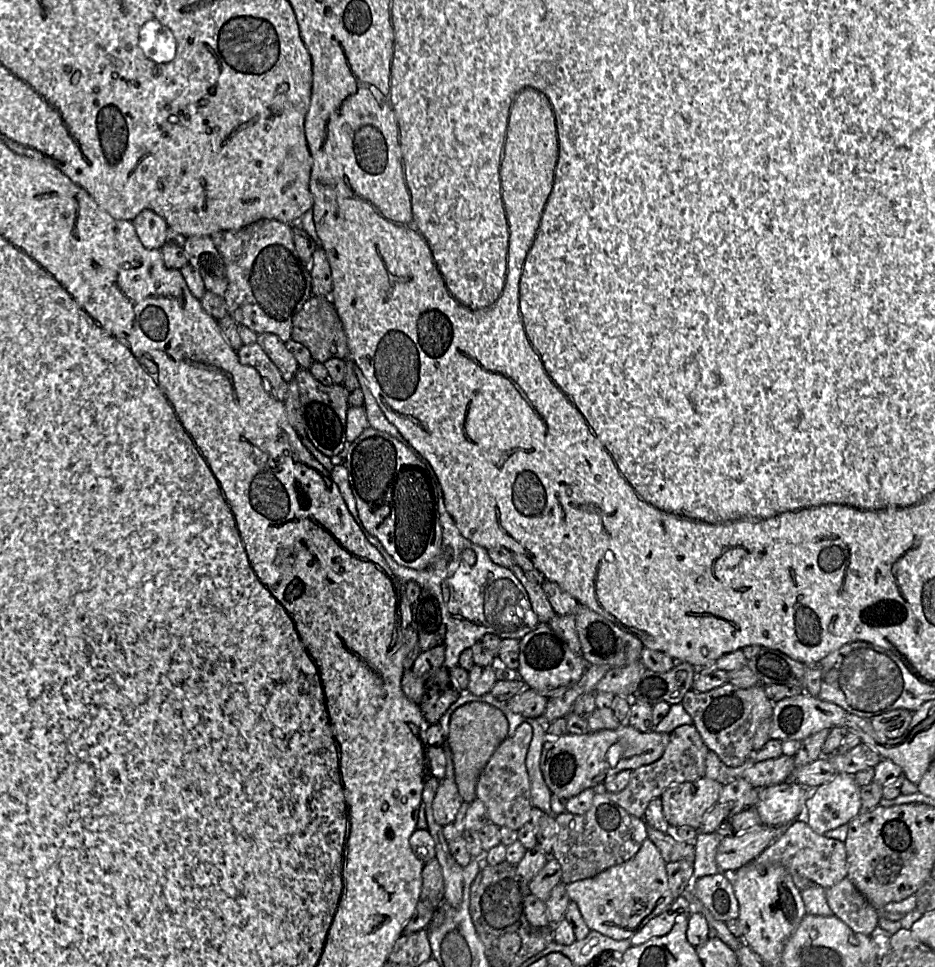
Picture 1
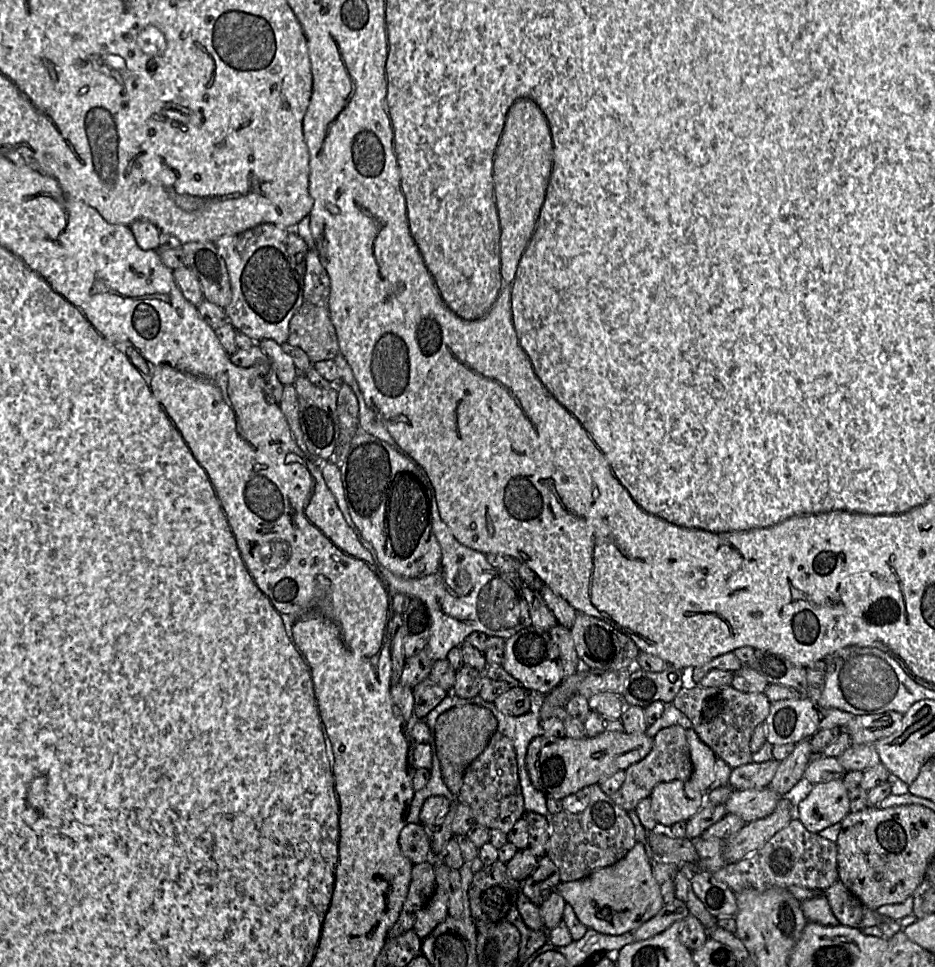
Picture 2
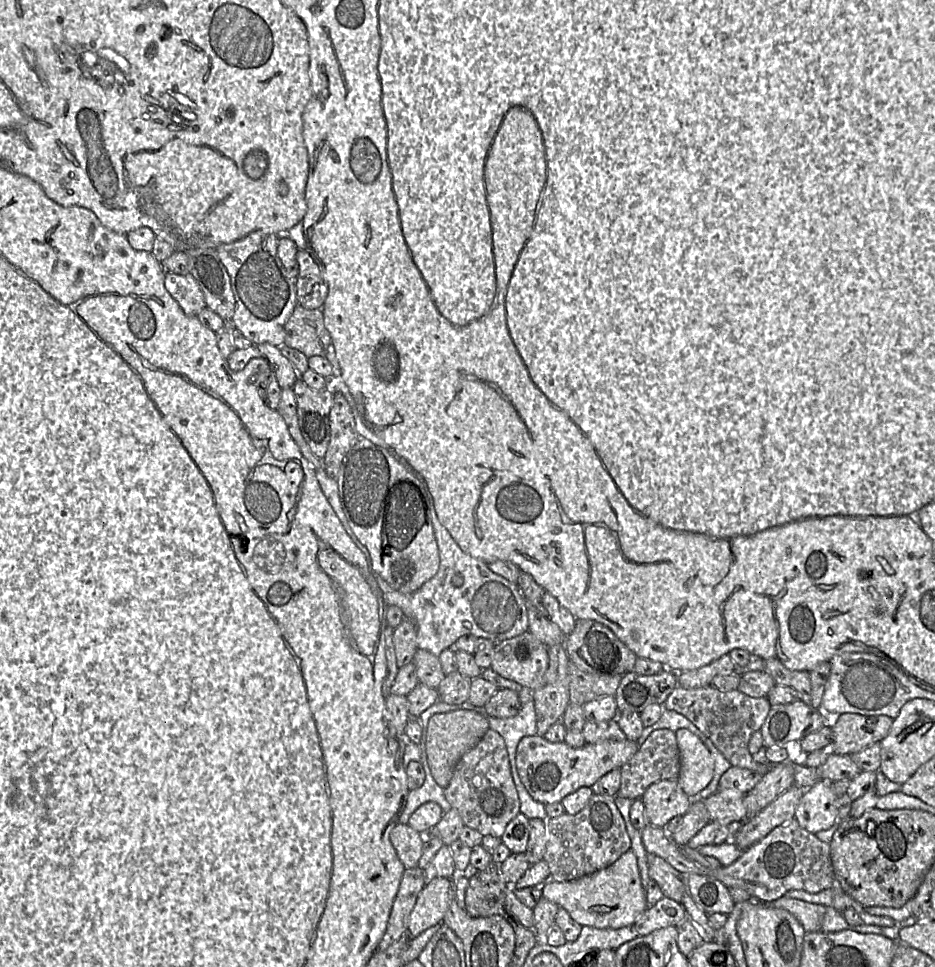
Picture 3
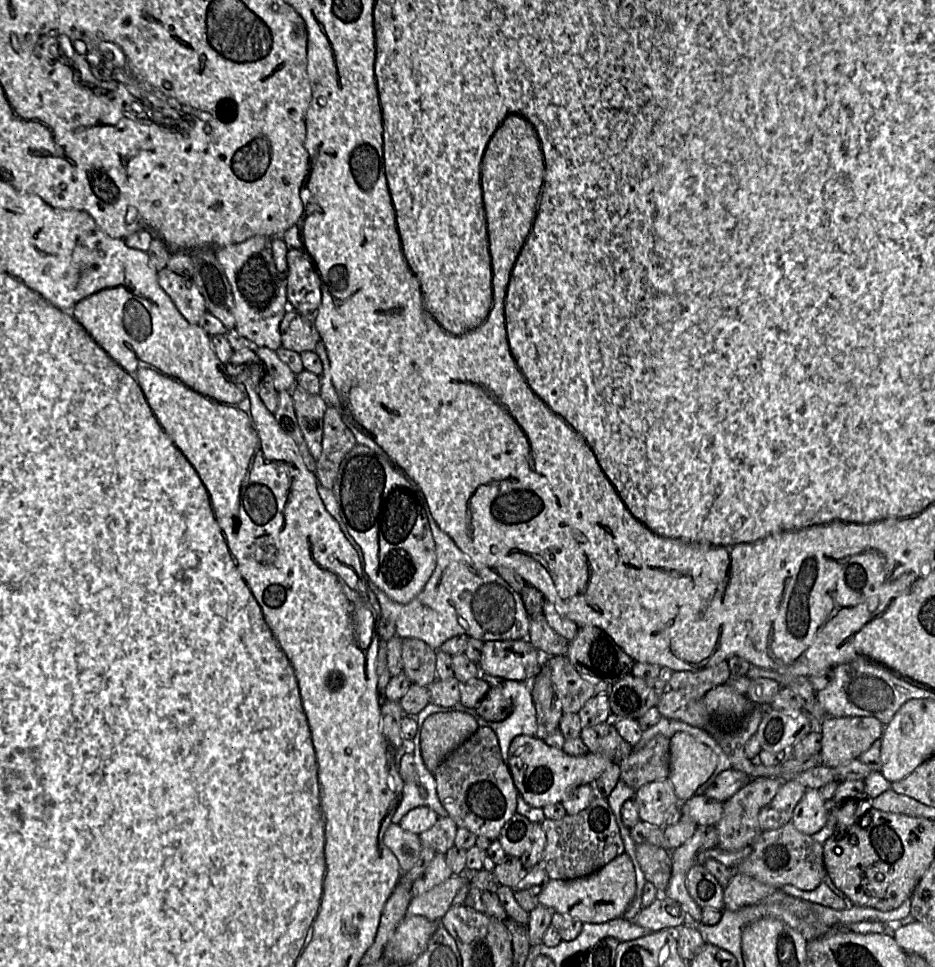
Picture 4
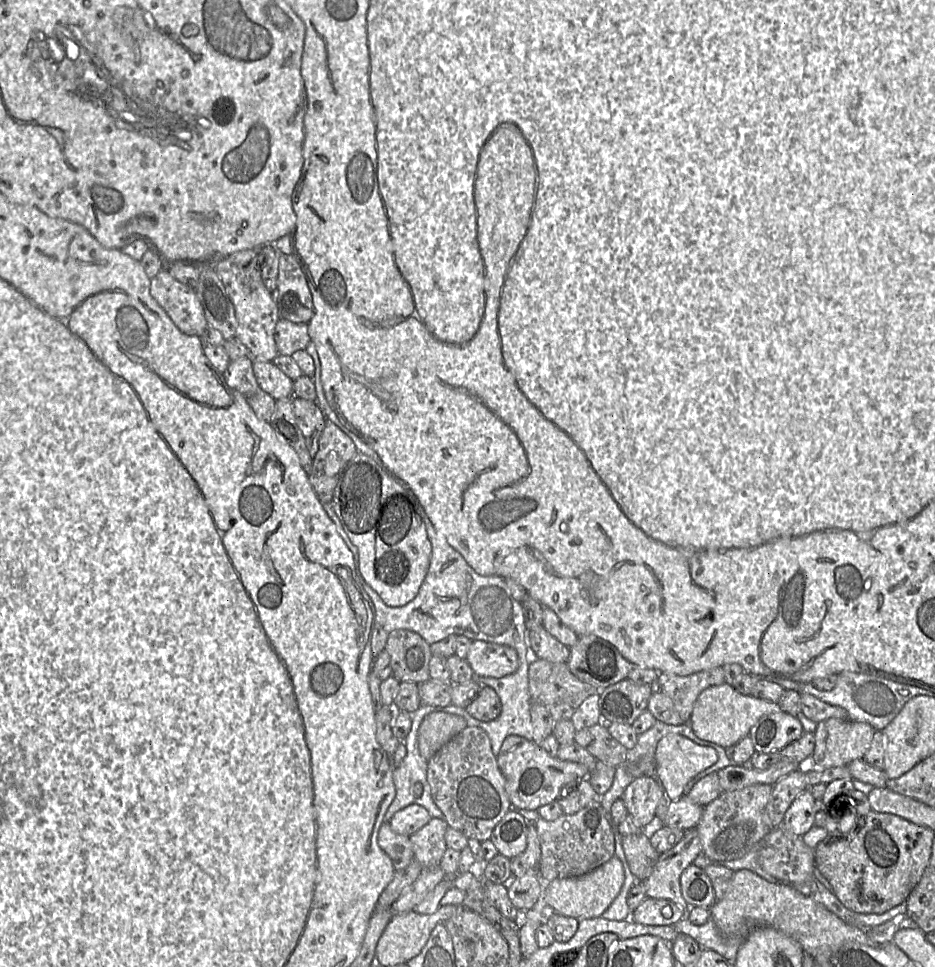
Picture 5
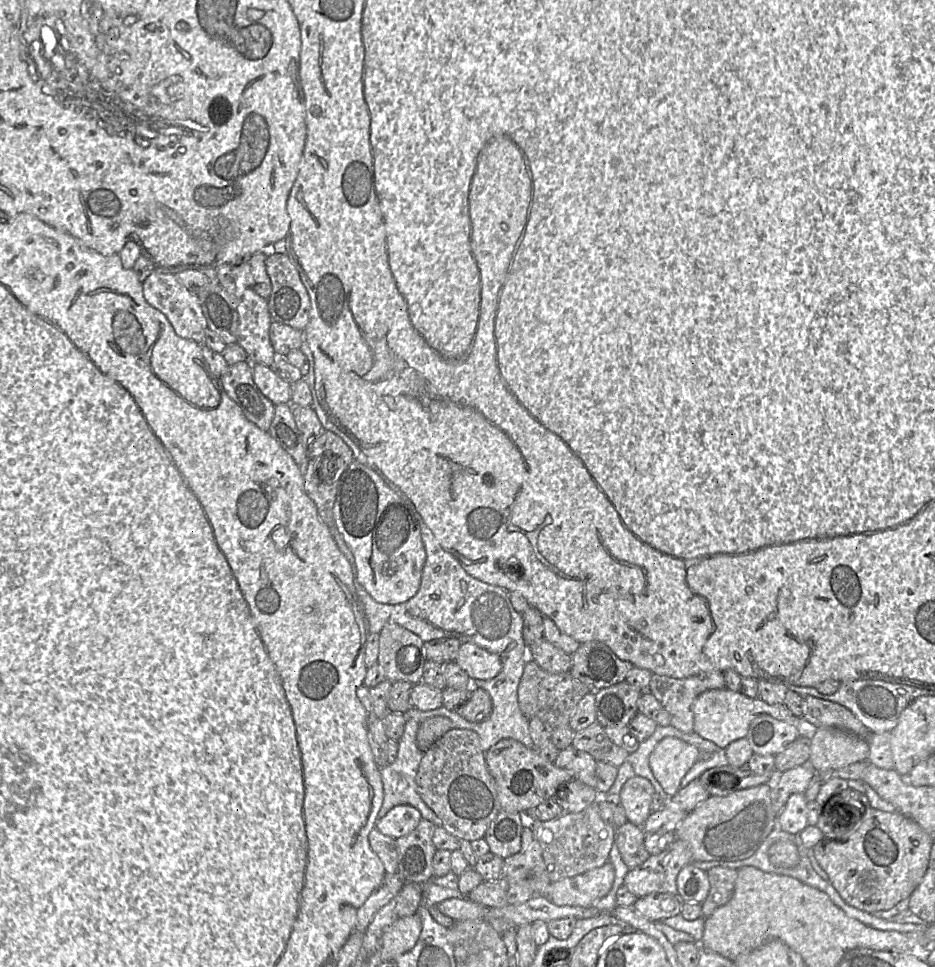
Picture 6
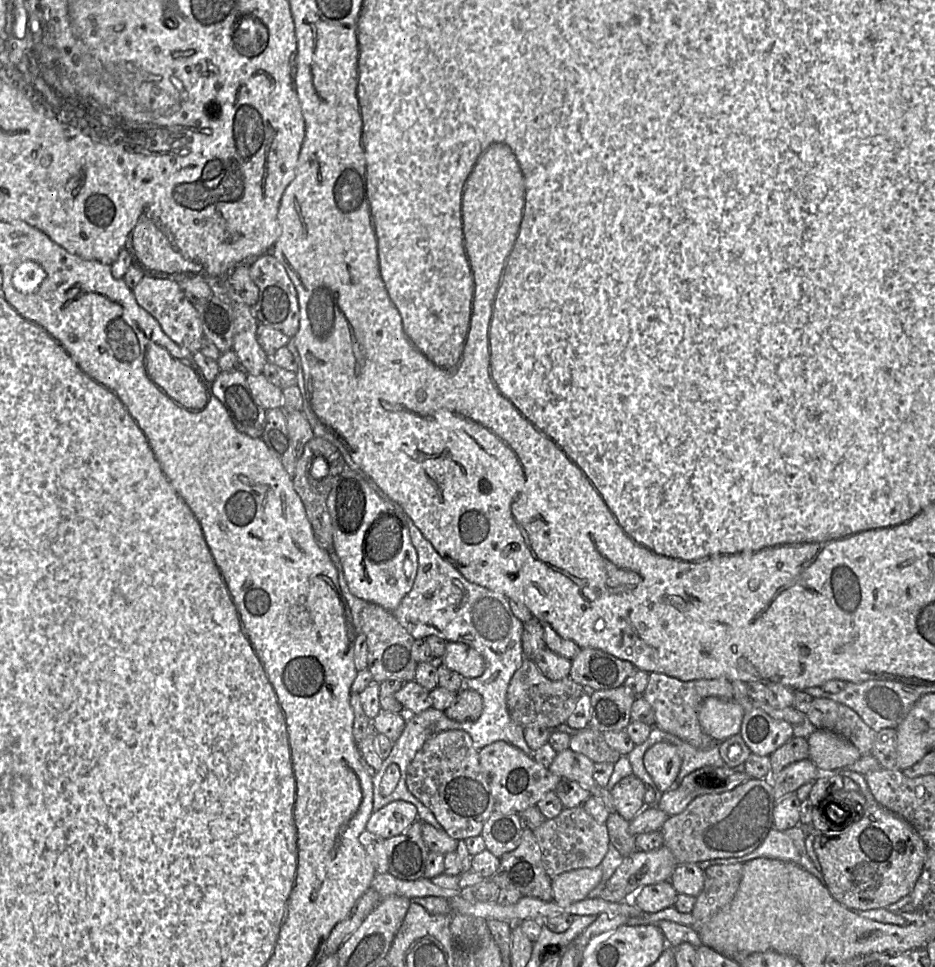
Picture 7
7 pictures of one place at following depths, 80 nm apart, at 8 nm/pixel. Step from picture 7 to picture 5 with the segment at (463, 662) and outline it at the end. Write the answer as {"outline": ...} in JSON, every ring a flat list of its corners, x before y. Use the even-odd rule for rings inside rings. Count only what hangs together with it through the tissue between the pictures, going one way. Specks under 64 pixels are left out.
{"outline":[[472,640,466,656,476,677,494,677,514,673,519,666,516,650,512,647,499,645,482,640]]}

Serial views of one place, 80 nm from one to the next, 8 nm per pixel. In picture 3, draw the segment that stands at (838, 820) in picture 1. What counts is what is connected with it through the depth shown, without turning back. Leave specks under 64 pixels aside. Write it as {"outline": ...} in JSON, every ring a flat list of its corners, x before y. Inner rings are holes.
{"outline":[[821,780,800,799,795,811,799,825,810,833,827,830,838,821,842,800,832,790,832,782]]}

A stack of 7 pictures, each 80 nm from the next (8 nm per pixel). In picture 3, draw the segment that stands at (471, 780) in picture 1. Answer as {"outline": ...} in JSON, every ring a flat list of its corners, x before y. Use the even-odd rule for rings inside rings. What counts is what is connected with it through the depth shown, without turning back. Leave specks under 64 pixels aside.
{"outline":[[471,710,436,713,429,719,426,731,422,730,421,742,424,742,432,777,439,786,448,786,461,757,481,740,488,729,490,726,487,718]]}

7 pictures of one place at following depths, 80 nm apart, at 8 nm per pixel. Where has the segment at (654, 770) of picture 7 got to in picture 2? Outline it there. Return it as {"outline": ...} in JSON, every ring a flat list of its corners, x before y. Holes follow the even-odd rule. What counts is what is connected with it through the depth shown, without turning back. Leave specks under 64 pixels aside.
{"outline":[[693,729,686,730,693,772,689,779,695,789,707,792,715,780,716,755]]}

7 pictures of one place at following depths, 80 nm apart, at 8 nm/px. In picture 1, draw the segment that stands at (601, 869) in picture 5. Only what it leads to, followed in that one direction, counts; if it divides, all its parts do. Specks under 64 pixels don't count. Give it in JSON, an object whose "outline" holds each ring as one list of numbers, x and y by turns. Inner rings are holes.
{"outline":[[646,839,629,860,597,875,566,885,572,901,577,903,590,928,614,940,631,939,654,917,675,900,668,884,666,862,655,844]]}

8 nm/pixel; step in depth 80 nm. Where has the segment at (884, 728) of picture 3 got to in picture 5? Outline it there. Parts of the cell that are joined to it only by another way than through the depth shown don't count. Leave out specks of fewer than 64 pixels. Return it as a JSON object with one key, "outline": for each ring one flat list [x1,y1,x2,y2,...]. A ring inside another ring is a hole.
{"outline":[[829,718,817,724,814,731,815,748,807,768,828,769,844,767,857,759,863,759,870,748,875,730,871,725,864,722,851,720,839,720]]}

